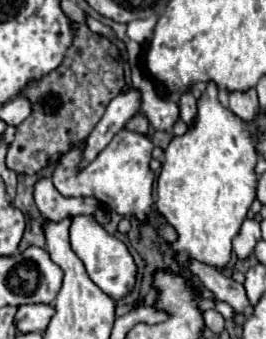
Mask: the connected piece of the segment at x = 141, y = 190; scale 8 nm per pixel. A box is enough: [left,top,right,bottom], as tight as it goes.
[53,129,153,219]

